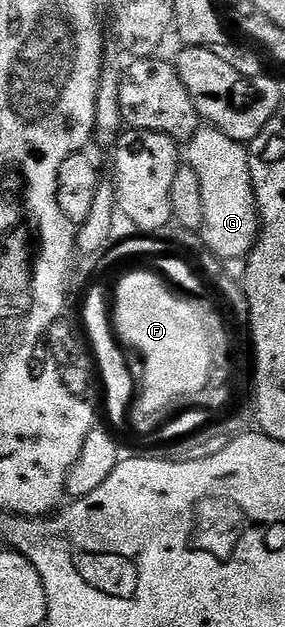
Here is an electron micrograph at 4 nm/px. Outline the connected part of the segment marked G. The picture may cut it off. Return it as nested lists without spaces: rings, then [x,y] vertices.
[[[202,127],[191,141],[185,142],[184,161],[196,171],[200,187],[204,187],[204,223],[200,236],[205,248],[222,261],[249,257],[258,239],[260,222],[247,146],[228,139],[219,129]]]

